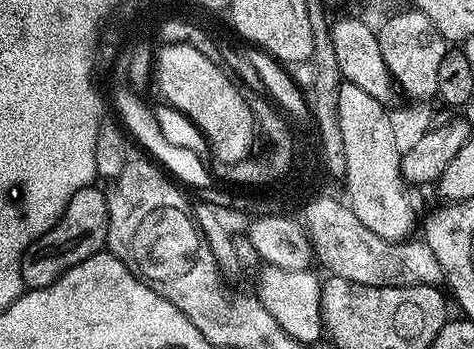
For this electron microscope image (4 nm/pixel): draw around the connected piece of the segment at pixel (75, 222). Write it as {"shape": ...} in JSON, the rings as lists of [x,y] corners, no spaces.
{"shape":[[[98,186],[82,188],[66,204],[62,217],[48,234],[39,238],[22,257],[22,282],[27,289],[43,288],[56,282],[72,266],[106,248],[108,206],[106,192]]]}

